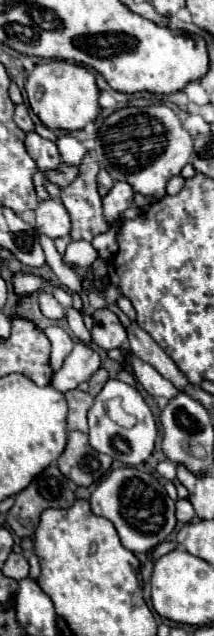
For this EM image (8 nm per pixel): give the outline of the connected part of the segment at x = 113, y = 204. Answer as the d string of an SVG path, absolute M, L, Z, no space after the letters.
M115 182L115 186L111 188L111 192L103 198L103 214L105 220L111 224L115 218L119 218L119 214L123 214L123 210L127 210L133 204L133 188L127 182Z

